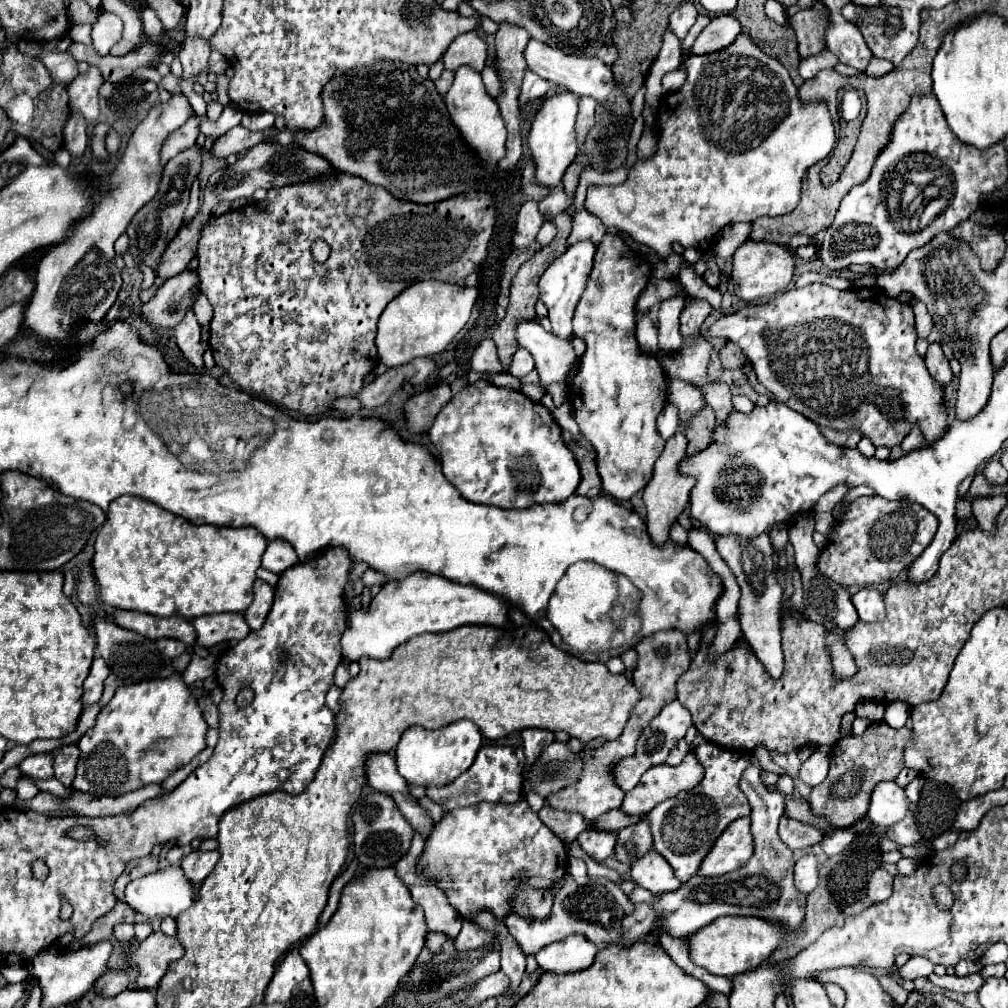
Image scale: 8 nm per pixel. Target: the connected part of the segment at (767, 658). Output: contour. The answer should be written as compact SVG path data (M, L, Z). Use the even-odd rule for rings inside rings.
M759 534L755 538L743 538L743 536L717 536L715 540L717 550L721 558L729 564L733 570L739 586L741 586L741 602L739 602L739 612L741 612L741 630L747 642L753 646L755 656L763 662L763 666L769 670L771 678L781 678L785 658L783 658L783 648L781 648L781 596L783 588L779 586L775 572L773 572L773 556L775 550L771 546L769 534Z

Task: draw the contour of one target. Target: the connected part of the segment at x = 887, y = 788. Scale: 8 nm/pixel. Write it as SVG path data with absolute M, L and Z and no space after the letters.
M879 782L871 792L871 802L867 816L873 824L889 828L905 816L909 810L909 798L895 782Z

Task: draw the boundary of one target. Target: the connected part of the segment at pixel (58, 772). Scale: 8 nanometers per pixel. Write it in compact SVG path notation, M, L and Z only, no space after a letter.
M77 742L63 744L63 746L55 748L51 754L53 754L54 776L57 780L61 780L65 786L71 786L73 778L75 778L77 758L79 758Z

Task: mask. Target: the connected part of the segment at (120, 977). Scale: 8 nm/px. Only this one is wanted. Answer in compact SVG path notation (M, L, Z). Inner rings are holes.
M135 966L125 968L125 970L117 970L117 972L109 970L105 976L101 976L101 980L97 980L97 984L93 988L101 990L105 996L117 996L125 988L133 986L137 976L139 976L139 970Z

